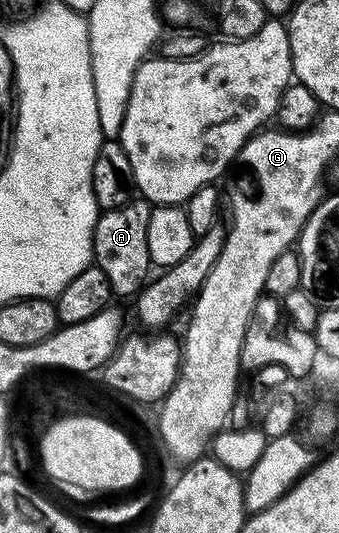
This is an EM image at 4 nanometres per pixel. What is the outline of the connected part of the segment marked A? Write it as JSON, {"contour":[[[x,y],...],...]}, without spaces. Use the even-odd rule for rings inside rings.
{"contour":[[[137,197],[119,210],[100,214],[95,225],[94,245],[92,247],[93,259],[96,266],[99,266],[109,279],[112,294],[118,298],[119,296],[130,296],[130,298],[136,296],[148,278],[149,269],[151,270],[151,254],[148,252],[148,223],[151,208],[152,204],[148,200]]]}

